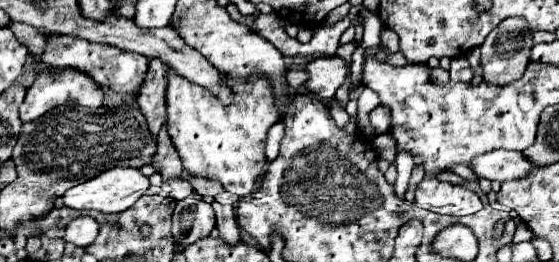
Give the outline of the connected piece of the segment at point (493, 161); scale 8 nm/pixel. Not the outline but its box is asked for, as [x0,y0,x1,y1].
[470,150,530,180]

